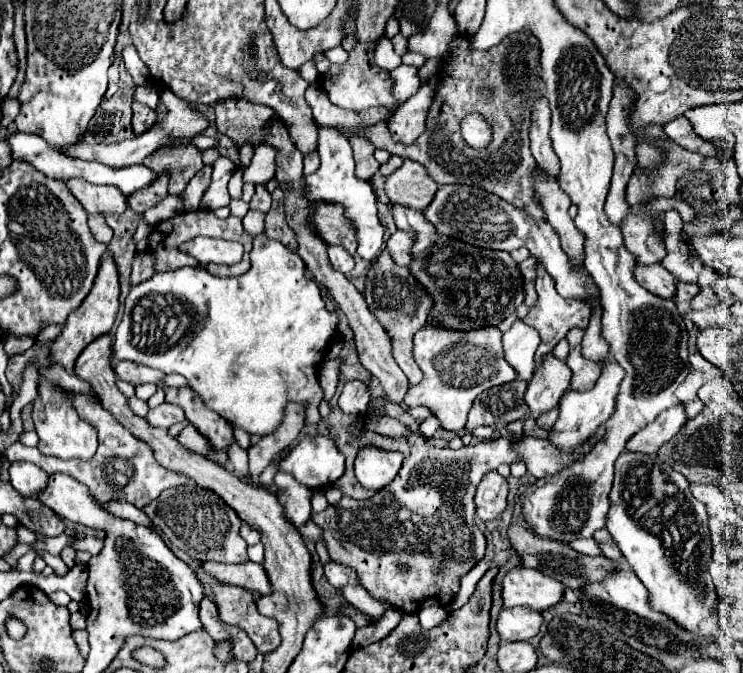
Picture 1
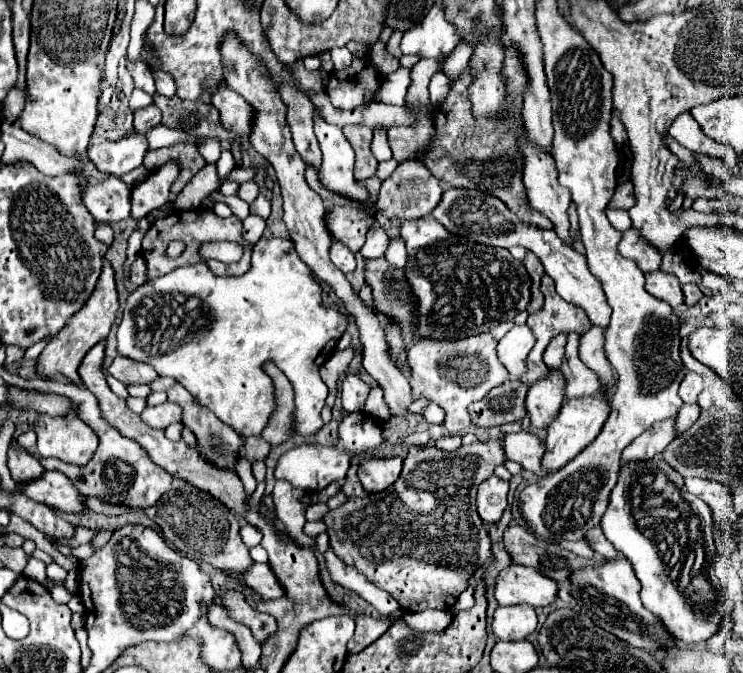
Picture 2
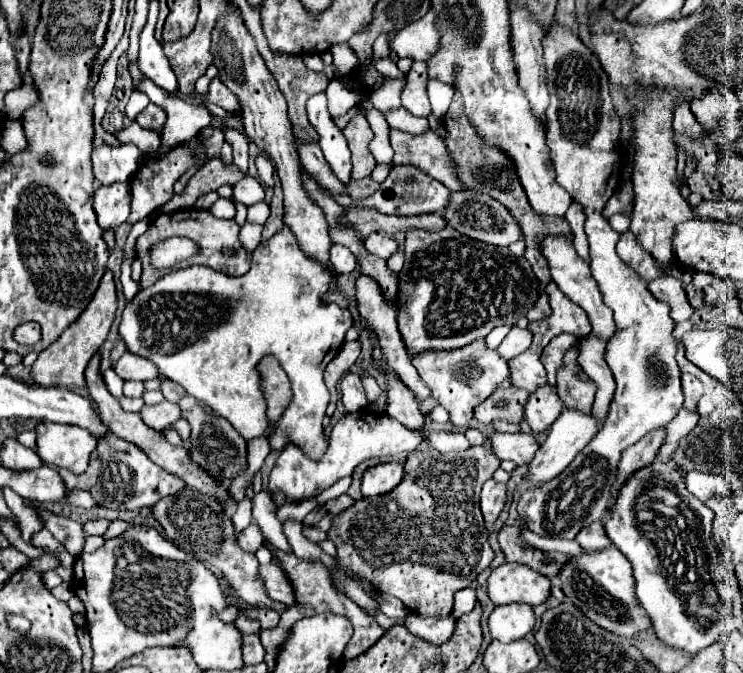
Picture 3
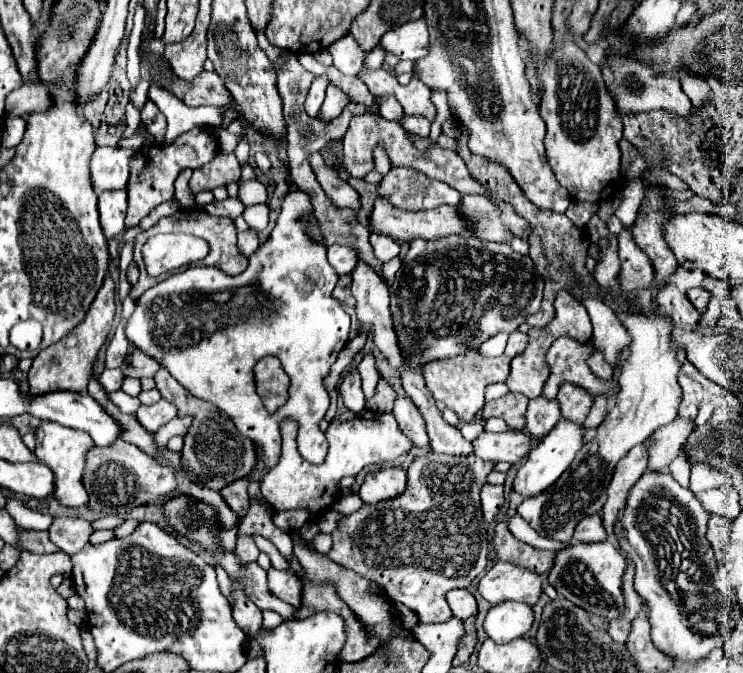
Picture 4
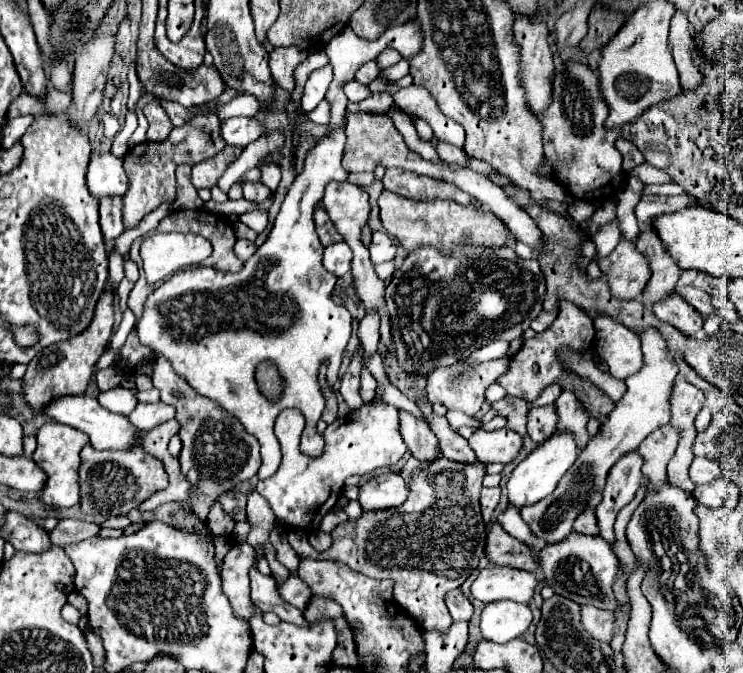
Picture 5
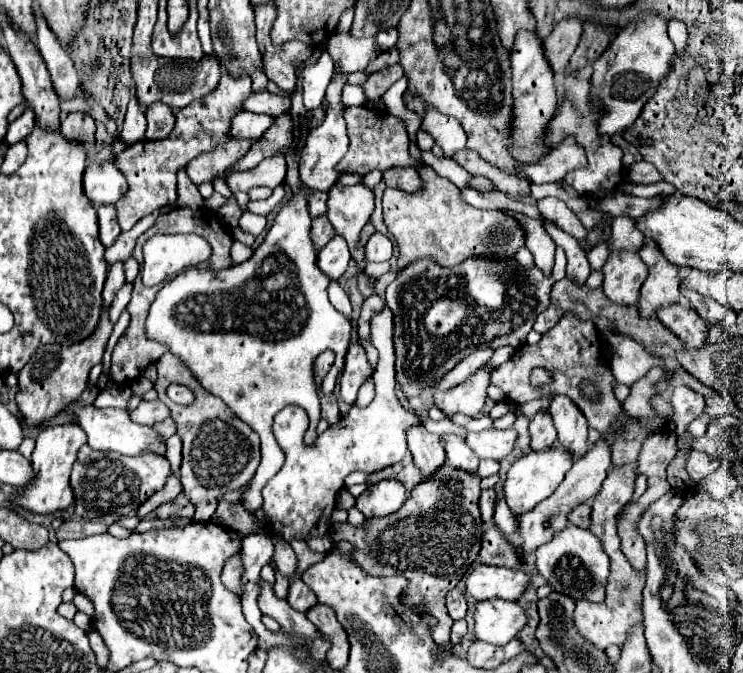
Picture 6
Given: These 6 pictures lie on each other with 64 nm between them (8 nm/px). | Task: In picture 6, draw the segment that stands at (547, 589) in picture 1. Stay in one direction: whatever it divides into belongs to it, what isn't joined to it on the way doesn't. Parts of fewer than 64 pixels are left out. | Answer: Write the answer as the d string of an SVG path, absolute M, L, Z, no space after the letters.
M476 566L466 576L466 590L478 602L502 598L502 600L520 600L530 586L530 576L522 570L500 568L500 566Z

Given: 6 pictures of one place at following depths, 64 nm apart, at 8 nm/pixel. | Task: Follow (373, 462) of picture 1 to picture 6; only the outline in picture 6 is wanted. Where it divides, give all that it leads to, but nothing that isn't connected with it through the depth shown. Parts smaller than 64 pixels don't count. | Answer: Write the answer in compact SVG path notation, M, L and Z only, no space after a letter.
M380 480L372 486L368 486L358 498L356 508L366 516L388 516L396 512L406 500L406 490L400 480Z

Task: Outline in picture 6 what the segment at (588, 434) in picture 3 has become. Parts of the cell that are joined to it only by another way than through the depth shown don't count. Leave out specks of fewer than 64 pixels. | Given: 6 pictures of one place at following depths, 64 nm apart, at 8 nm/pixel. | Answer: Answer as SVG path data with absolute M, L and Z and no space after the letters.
M552 444L548 450L544 452L530 452L526 456L522 456L520 460L516 460L508 472L508 478L504 482L504 494L506 494L506 502L508 506L520 516L528 510L532 510L538 502L542 502L544 498L548 498L560 484L560 480L564 480L564 474L572 468L574 458L572 454L562 446L562 444Z

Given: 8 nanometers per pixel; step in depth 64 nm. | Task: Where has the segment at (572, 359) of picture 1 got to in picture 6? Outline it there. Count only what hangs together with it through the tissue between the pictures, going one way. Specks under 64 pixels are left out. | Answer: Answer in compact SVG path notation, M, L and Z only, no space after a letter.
M554 396L550 414L558 430L558 442L564 444L574 454L574 458L584 456L584 450L588 450L588 422L580 408L568 396Z

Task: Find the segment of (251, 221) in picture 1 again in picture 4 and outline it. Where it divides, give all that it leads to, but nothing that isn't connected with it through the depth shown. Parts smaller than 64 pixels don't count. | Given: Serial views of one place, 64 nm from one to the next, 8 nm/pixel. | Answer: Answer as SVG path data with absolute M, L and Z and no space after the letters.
M248 228L246 232L240 232L238 248L240 248L240 252L244 252L244 256L250 256L258 248L258 232L252 228Z

